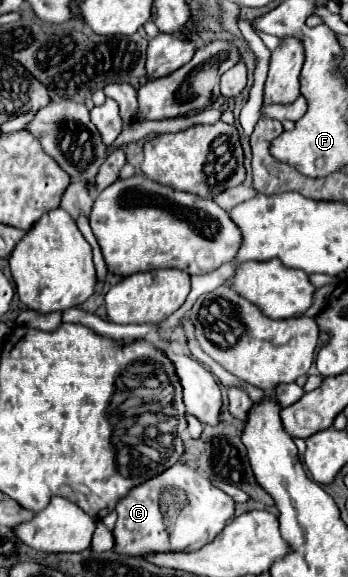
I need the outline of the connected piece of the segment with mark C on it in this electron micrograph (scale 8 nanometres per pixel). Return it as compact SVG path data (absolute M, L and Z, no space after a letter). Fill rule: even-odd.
M174 464L160 476L146 480L144 484L134 486L120 502L116 504L118 520L114 526L114 552L124 556L148 556L156 552L190 552L208 544L216 534L226 526L234 516L234 500L210 484L198 470L188 468L186 464Z

